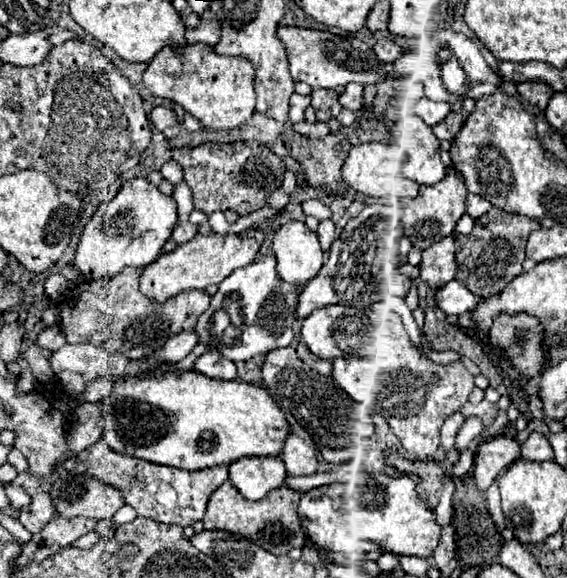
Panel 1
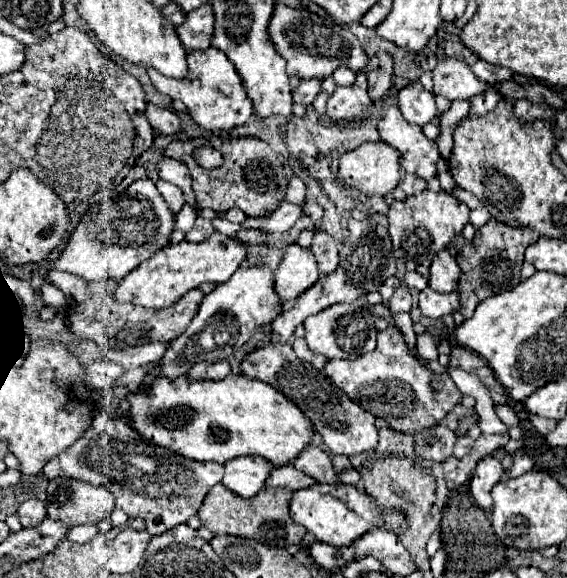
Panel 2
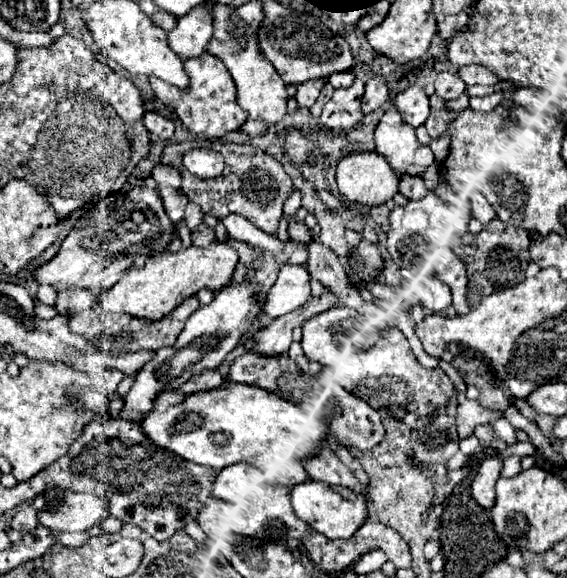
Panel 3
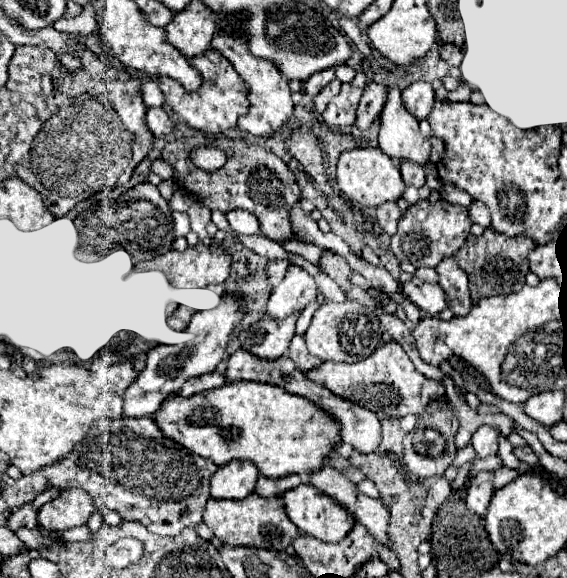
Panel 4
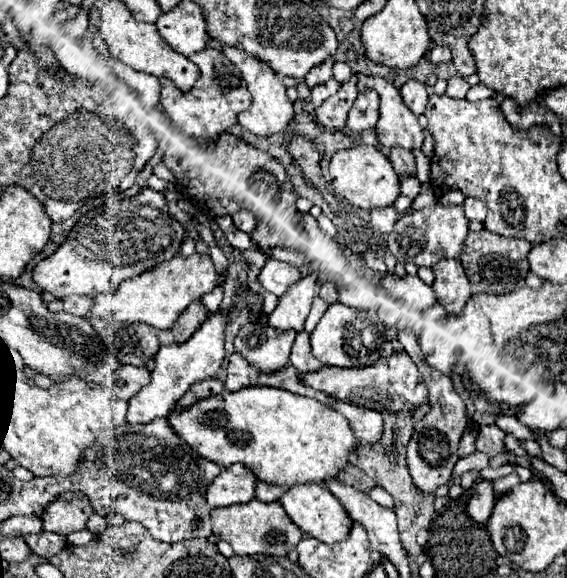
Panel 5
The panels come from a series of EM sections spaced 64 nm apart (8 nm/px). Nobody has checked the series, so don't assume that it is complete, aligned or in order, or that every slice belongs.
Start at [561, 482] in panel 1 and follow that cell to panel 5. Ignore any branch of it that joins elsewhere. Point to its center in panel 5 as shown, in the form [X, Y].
[529, 527]

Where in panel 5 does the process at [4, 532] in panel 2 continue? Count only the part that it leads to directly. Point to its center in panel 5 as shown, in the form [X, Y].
[13, 550]

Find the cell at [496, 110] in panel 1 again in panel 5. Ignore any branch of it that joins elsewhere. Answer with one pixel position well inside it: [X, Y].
[516, 172]

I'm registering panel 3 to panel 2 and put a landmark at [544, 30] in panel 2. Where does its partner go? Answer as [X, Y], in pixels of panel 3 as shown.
[541, 35]

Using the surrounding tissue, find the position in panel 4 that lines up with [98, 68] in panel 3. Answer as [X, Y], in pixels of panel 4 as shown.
[101, 63]

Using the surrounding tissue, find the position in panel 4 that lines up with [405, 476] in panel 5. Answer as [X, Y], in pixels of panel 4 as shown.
[401, 473]

